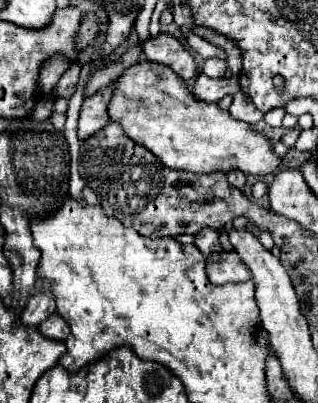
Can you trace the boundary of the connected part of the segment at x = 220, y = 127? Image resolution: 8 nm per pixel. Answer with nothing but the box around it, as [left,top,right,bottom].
[108,60,282,176]

